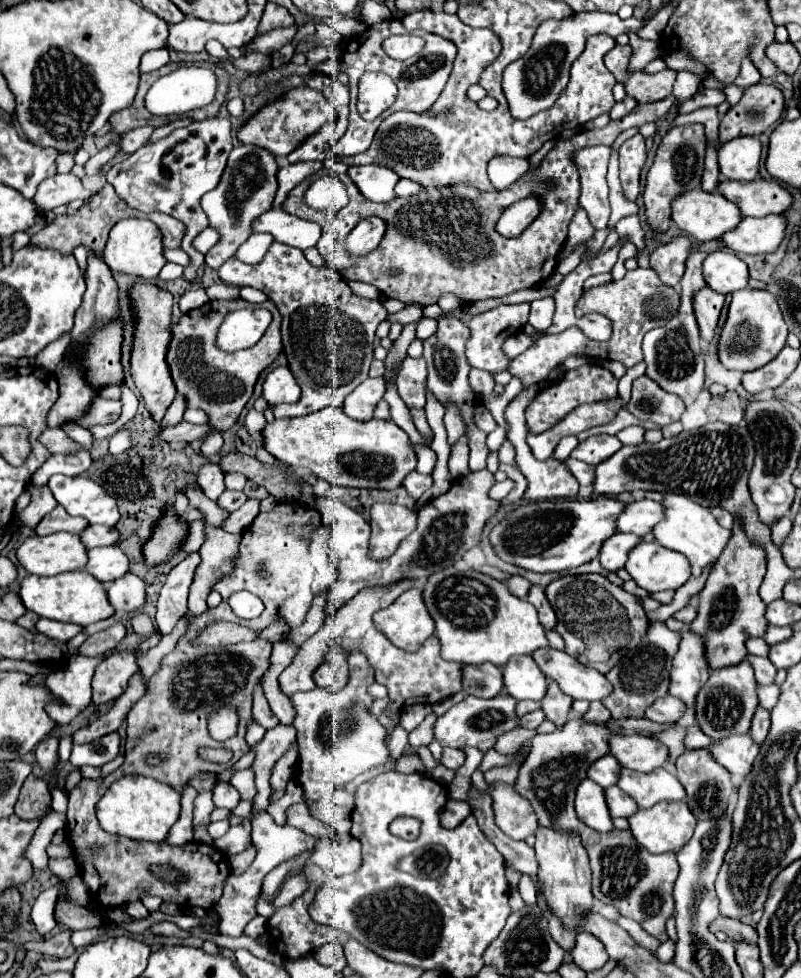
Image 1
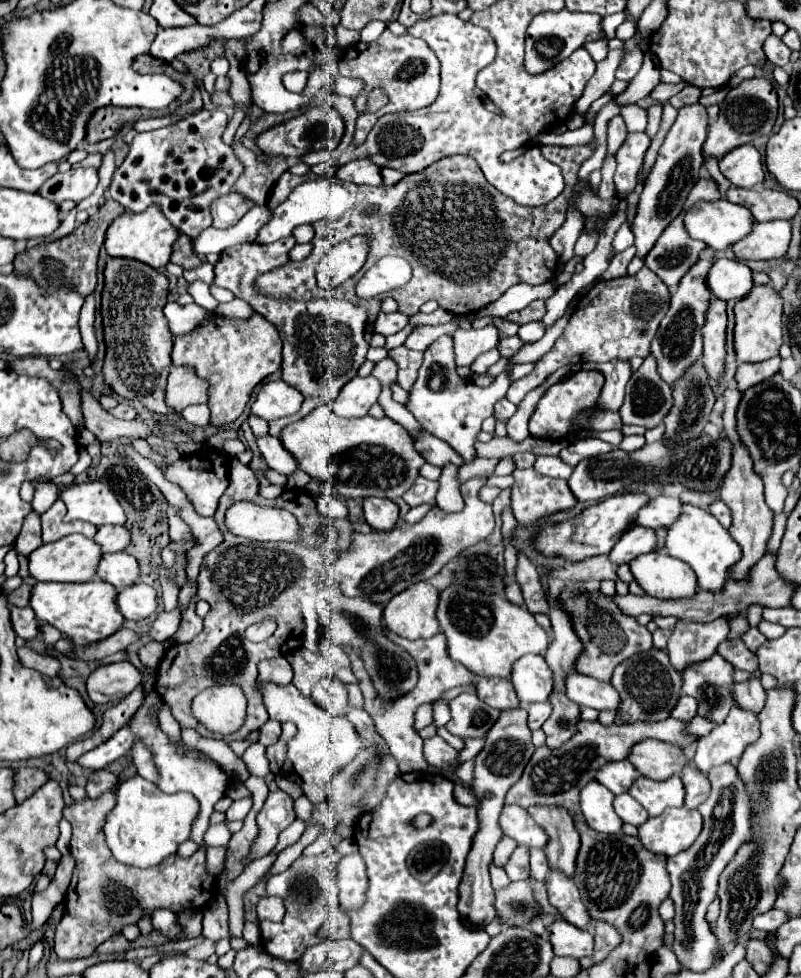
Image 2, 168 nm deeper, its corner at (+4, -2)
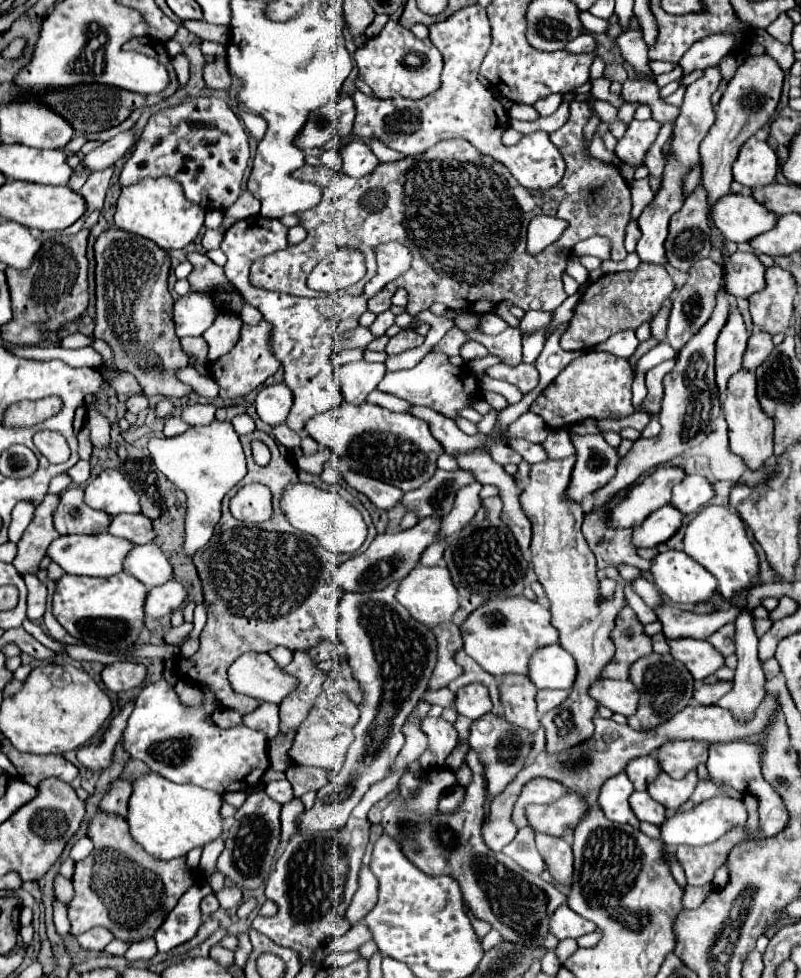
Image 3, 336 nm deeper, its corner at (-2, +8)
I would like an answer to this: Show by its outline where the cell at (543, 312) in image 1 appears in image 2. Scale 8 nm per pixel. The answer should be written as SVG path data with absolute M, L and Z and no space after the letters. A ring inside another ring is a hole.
M528 322L524 326L520 326L518 330L518 336L524 340L524 342L538 342L542 336L544 336L544 324L540 322Z

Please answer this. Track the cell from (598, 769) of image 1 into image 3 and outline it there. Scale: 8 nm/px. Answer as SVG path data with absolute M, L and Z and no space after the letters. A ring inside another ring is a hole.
M646 756L646 758L636 758L626 766L626 774L630 776L632 784L636 790L646 790L646 786L650 782L654 782L654 778L662 772L660 764L656 758Z

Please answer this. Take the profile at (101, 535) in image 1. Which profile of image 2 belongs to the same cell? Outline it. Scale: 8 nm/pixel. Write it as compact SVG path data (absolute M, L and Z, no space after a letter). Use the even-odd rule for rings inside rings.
M100 526L94 542L102 548L102 552L122 552L130 544L130 532L124 526Z

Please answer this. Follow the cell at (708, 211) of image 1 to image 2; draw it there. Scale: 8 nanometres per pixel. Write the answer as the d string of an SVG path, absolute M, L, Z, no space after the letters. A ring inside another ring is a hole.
M724 198L694 204L684 216L686 232L712 250L726 250L752 230L752 214Z

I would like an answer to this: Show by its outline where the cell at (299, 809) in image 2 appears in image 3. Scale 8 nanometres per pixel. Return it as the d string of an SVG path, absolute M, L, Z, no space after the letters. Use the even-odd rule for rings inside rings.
M294 798L292 802L282 806L282 826L296 826L296 818L304 810L300 798Z

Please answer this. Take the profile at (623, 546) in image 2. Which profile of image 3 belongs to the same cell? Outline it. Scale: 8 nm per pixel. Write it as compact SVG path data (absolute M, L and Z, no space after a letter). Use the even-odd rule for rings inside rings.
M662 506L662 510L650 514L644 524L634 530L634 544L638 548L652 548L656 544L664 544L682 526L682 518L684 514L680 510L674 510L674 506Z

